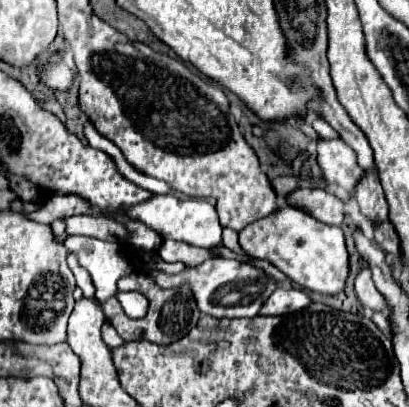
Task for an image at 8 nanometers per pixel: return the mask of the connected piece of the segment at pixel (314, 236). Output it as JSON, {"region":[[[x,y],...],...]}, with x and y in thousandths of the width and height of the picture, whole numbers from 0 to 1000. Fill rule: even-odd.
{"region":[[[692,506],[667,531],[594,560],[584,570],[584,600],[614,631],[663,644],[721,698],[765,717],[824,722],[844,713],[853,688],[853,624],[844,614],[839,565],[829,555],[790,550],[711,506]]]}

